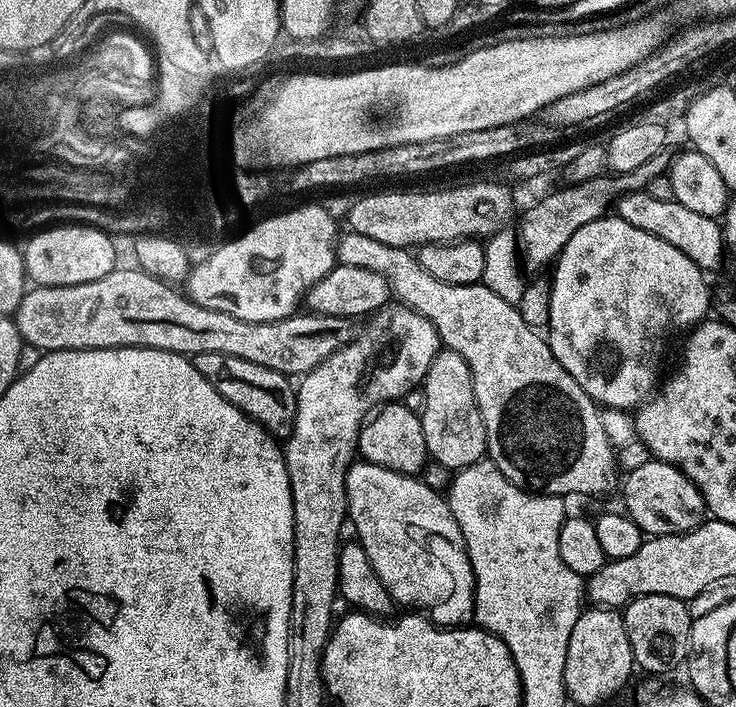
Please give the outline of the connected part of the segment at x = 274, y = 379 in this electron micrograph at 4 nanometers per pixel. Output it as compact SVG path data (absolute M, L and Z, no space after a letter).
M198 354L191 357L192 365L207 378L214 390L222 394L238 410L242 410L251 420L264 425L273 436L287 438L296 422L296 389L293 381L278 370L246 361L231 354Z

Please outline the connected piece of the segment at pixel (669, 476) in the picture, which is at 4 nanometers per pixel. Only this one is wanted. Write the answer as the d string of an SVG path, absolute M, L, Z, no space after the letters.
M651 458L633 472L627 473L623 477L622 488L623 484L623 511L649 537L689 532L706 519L704 499L698 486L694 486L686 474L676 469L675 464Z

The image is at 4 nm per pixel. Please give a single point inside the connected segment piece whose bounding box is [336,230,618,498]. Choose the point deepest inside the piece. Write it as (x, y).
(544, 432)

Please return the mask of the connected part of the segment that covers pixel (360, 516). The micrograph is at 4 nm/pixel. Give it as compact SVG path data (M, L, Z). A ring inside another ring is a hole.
M363 458L357 459L346 474L346 498L348 499L348 520L356 527L355 539L366 550L370 566L382 578L382 586L397 605L415 610L441 628L459 628L473 623L476 607L476 583L470 566L468 551L454 514L450 514L447 499L431 489L416 476L407 476L390 470L386 466L371 464Z

